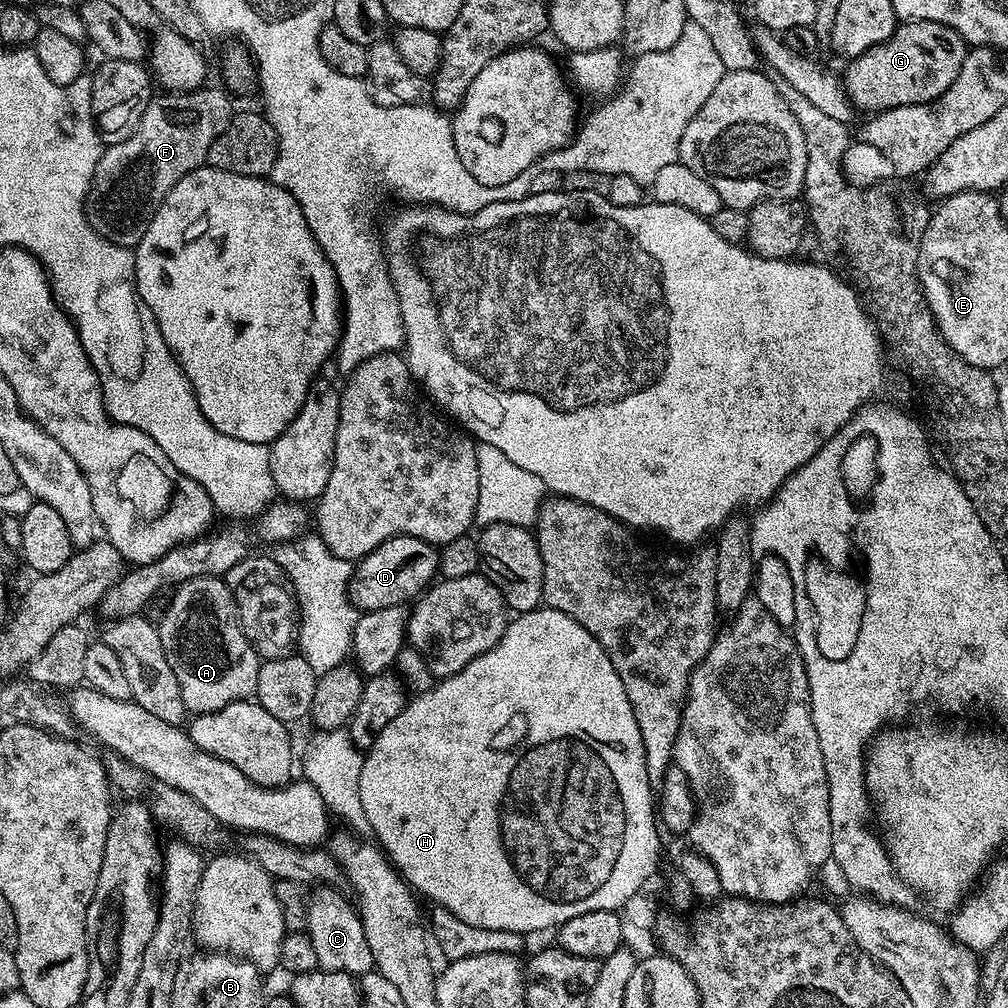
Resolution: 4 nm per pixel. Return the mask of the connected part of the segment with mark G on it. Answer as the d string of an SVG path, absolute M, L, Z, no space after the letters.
M909 20L897 27L896 33L886 42L866 50L860 56L853 56L847 61L848 69L842 72L844 89L850 98L853 109L860 108L867 114L885 112L898 106L910 106L911 104L925 104L936 100L958 78L958 70L962 70L962 62L970 51L969 45L950 26L930 22L929 20Z

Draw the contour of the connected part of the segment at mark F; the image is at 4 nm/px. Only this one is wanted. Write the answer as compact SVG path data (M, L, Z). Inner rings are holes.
M205 86L195 88L192 92L160 95L157 95L146 106L130 138L117 144L107 145L101 151L100 161L92 175L88 201L84 203L84 212L88 215L92 229L102 238L123 248L135 249L150 218L155 214L158 205L166 198L166 194L186 173L193 172L207 161L210 142L218 134L222 134L222 130L228 125L230 119L230 111L228 112L230 96L223 87Z

